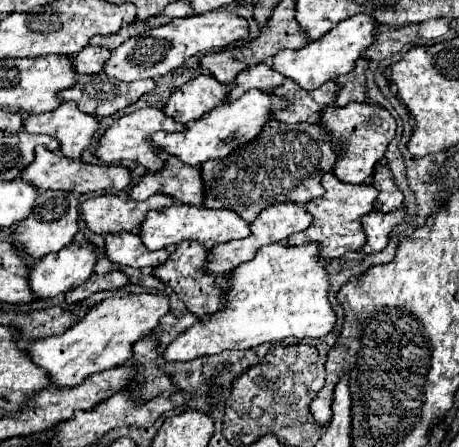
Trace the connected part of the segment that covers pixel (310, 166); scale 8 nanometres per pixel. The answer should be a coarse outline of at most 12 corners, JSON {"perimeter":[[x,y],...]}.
{"perimeter":[[269,120],[203,162],[205,208],[243,220],[323,196],[337,152],[317,124]]}

